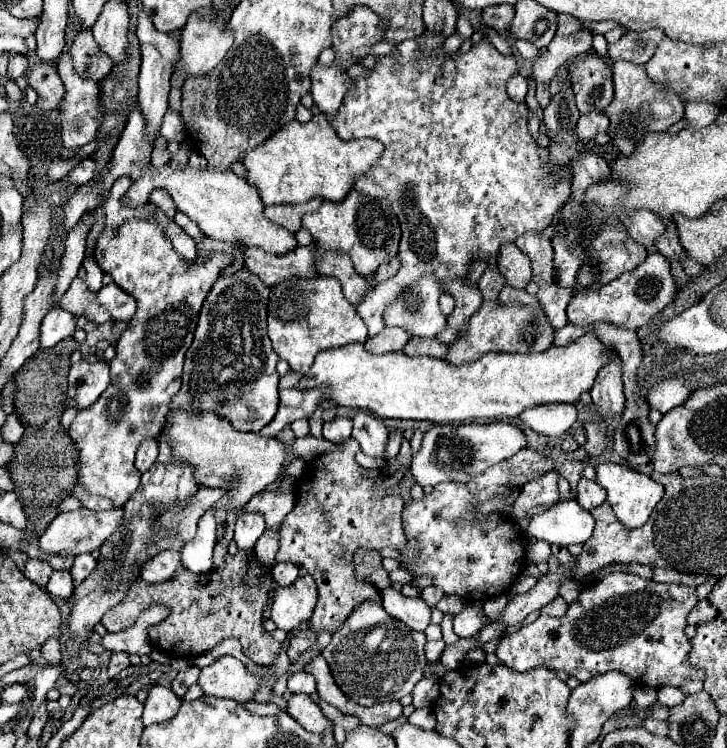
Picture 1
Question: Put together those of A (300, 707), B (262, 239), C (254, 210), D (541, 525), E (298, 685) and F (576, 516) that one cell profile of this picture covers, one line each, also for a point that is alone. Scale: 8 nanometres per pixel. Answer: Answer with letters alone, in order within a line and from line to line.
A
B C
D F
E

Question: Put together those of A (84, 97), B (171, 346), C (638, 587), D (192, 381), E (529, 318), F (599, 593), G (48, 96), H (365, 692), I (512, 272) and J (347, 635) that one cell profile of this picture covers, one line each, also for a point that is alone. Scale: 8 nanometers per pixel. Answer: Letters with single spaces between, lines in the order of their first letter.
A
B
C F
D
E
G
H J
I

